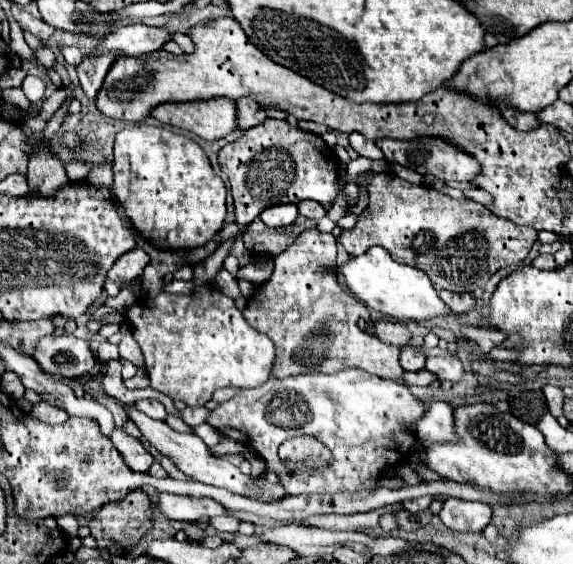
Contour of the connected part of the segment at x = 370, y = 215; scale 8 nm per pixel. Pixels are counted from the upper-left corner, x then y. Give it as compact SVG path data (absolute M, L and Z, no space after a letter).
M371 173L363 181L369 189L369 205L359 215L357 225L349 231L343 231L337 241L347 249L349 255L361 255L369 247L381 245L399 263L409 263L425 271L435 287L449 289L453 293L473 293L475 289L483 287L497 269L519 265L537 241L537 231L533 227L511 223L509 219L491 213L475 201L451 199L431 185L413 185L395 177L393 173Z

